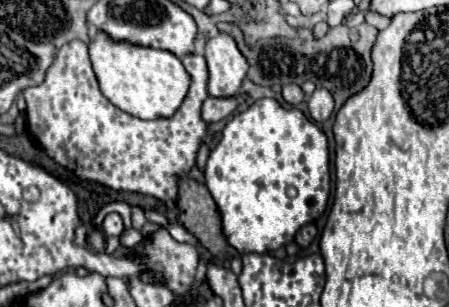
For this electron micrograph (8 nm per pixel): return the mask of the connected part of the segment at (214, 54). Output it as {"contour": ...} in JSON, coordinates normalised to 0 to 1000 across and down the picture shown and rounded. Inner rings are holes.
{"contour":[[[486,104],[459,124],[454,189],[468,228],[463,306],[477,319],[508,319],[530,306],[552,235],[552,195],[530,163],[521,124],[503,104]]]}

